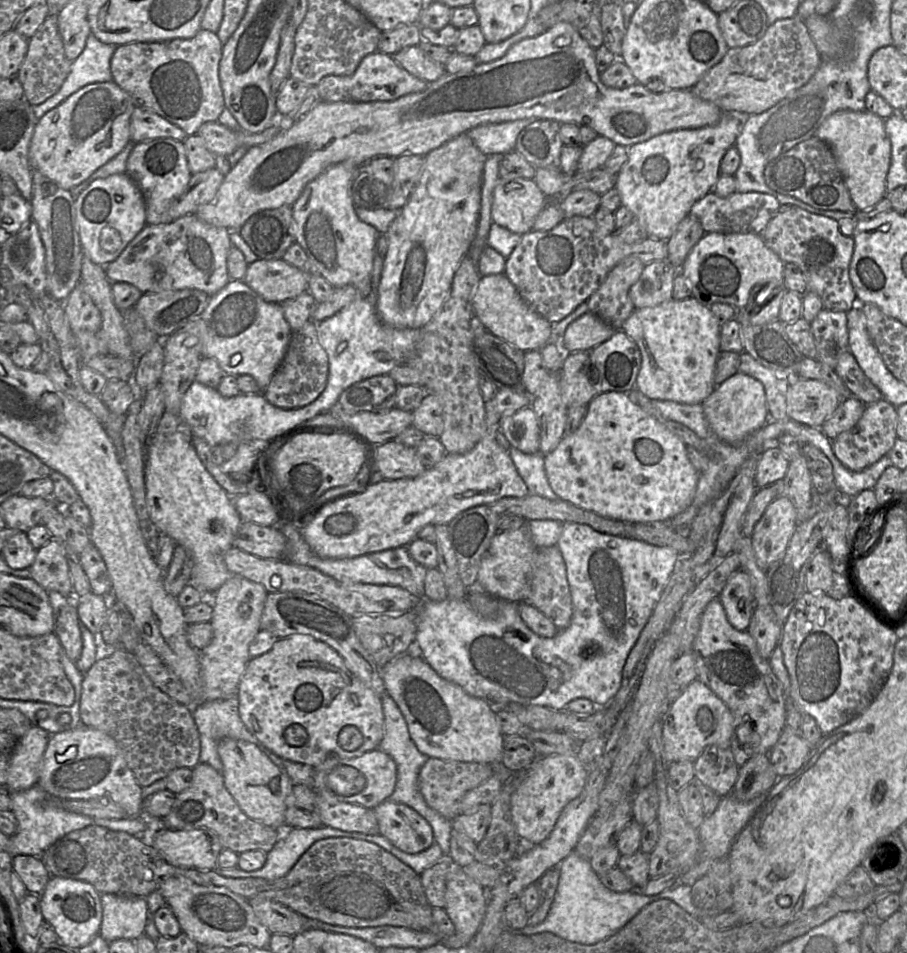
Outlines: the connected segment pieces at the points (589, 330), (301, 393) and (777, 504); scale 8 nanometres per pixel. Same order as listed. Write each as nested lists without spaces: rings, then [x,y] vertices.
[[[590,311],[571,322],[562,339],[562,349],[569,353],[590,351],[607,341],[617,329]]]
[[[309,321],[292,333],[287,352],[263,395],[270,404],[278,408],[295,409],[307,406],[325,389],[328,369],[327,353],[317,337],[317,323]]]
[[[777,497],[766,507],[752,534],[754,555],[763,571],[782,558],[798,524],[796,508],[789,498]]]

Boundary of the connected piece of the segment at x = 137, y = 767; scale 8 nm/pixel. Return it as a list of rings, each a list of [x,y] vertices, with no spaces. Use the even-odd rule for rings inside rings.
[[[115,650],[101,653],[100,658],[84,673],[79,713],[83,725],[101,730],[115,740],[141,788],[166,778],[174,769],[192,769],[199,763],[200,735],[192,708],[180,704],[158,689],[131,652]]]

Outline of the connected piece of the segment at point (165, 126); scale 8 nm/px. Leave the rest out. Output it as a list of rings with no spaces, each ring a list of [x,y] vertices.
[[[134,108],[131,114],[130,139],[135,144],[157,138],[172,138],[183,142],[186,137],[182,129],[153,112]]]

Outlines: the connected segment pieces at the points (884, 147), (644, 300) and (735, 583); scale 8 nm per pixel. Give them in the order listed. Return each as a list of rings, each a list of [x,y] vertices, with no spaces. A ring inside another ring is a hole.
[[[840,110],[827,117],[814,136],[831,148],[857,211],[875,205],[888,192],[886,179],[891,161],[891,143],[884,121],[868,110]]]
[[[667,259],[646,264],[628,293],[635,309],[655,307],[672,299],[677,271]]]
[[[742,569],[733,572],[718,598],[731,626],[738,631],[746,631],[755,610],[749,574]]]

